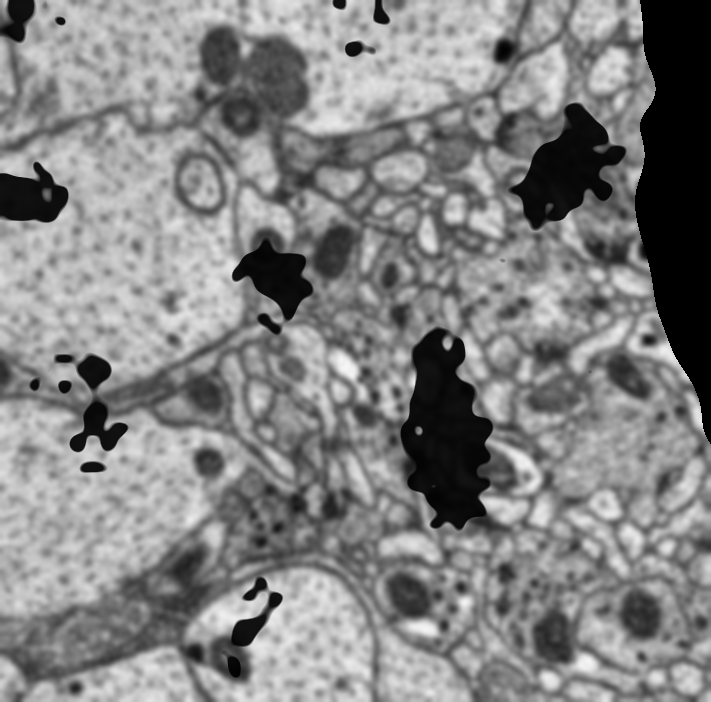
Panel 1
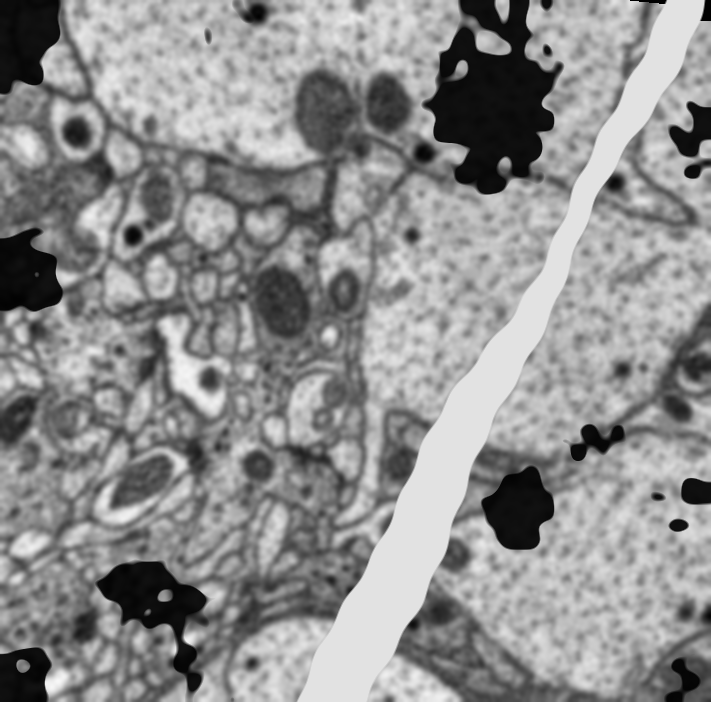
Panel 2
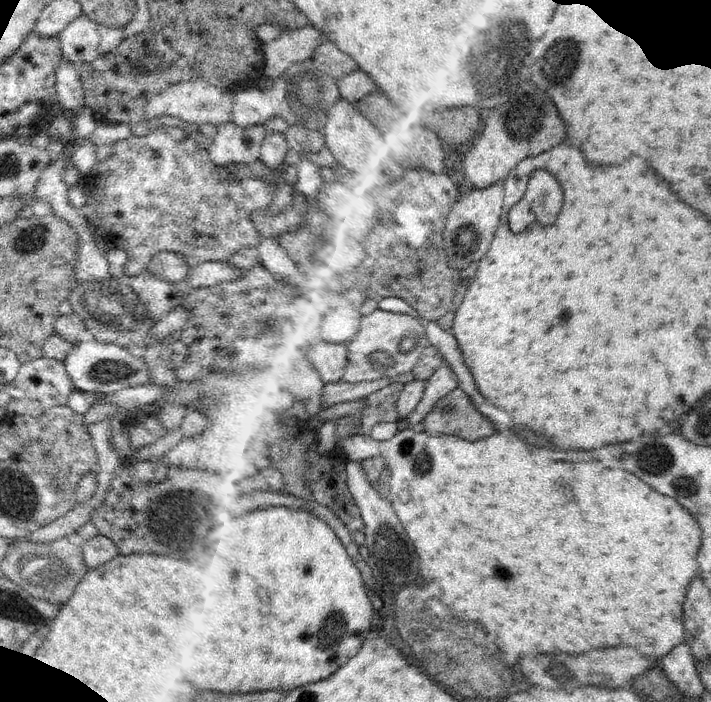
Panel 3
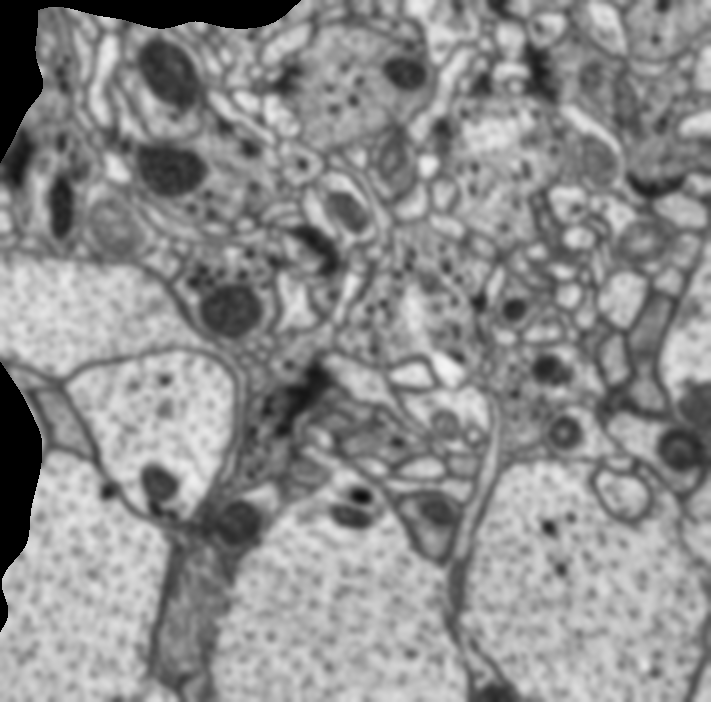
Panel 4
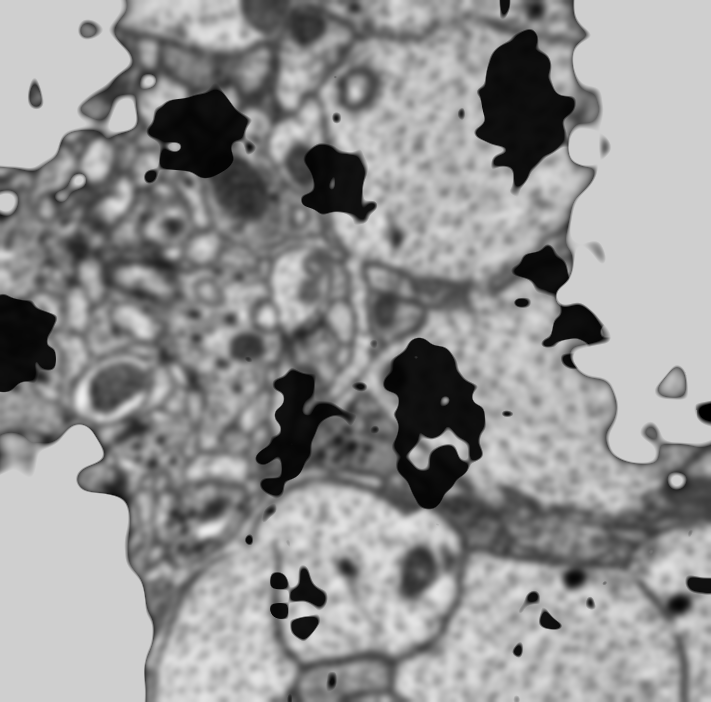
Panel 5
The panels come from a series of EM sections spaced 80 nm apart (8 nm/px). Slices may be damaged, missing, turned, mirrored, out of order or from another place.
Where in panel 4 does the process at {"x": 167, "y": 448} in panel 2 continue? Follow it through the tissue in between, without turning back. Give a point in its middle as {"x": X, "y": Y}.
{"x": 342, "y": 199}

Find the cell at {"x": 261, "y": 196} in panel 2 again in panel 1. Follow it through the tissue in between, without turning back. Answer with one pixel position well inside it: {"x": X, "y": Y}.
{"x": 300, "y": 155}

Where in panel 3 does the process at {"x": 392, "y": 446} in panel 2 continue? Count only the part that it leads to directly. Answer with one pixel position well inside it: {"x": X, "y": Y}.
{"x": 452, "y": 415}

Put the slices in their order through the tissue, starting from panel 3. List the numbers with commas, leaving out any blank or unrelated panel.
3, 4, 1, 5, 2

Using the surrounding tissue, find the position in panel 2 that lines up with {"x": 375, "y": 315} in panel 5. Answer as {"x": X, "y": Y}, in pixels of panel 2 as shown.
{"x": 389, "y": 460}

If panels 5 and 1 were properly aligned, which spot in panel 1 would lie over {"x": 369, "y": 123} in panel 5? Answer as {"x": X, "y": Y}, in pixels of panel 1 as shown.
{"x": 190, "y": 221}

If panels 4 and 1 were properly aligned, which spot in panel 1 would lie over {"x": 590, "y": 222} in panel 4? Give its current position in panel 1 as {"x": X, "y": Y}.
{"x": 470, "y": 193}

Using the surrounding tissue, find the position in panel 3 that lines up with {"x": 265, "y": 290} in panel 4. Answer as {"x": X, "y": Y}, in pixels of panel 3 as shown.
{"x": 171, "y": 487}

